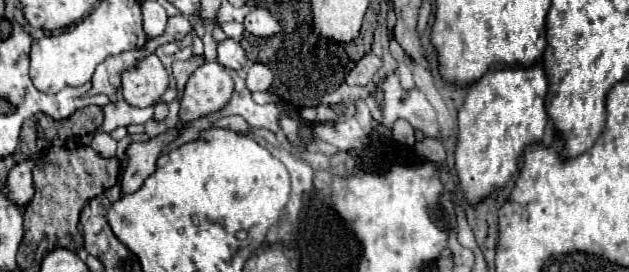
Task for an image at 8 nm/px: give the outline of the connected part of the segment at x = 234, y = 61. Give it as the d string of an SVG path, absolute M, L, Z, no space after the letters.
M232 39L218 43L218 61L234 71L240 71L246 65L246 51Z

